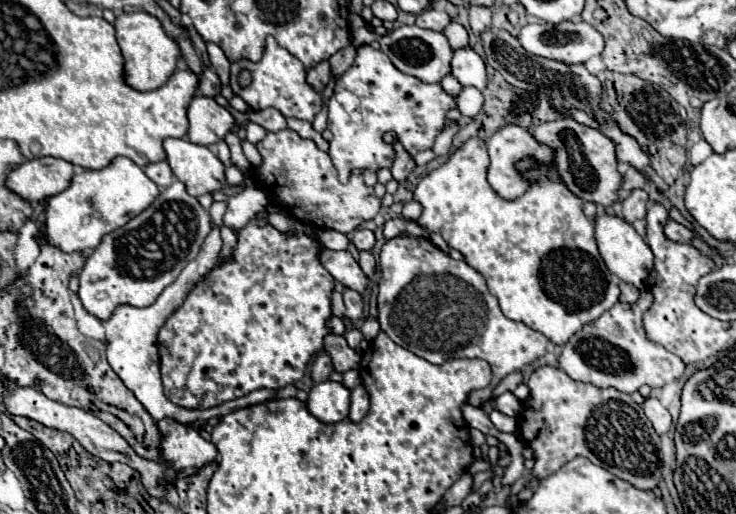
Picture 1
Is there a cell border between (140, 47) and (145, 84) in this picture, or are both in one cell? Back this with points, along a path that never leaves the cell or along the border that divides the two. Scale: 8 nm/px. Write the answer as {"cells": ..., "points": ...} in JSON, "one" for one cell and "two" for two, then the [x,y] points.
{"cells":"one","points":[[141,66]]}

